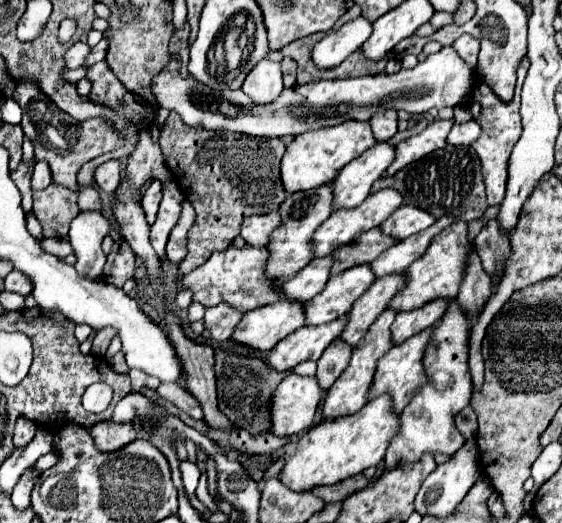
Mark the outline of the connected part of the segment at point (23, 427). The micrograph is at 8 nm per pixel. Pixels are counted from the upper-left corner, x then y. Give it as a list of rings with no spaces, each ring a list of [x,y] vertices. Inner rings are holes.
[[[19,418],[17,424],[15,424],[15,438],[13,438],[15,446],[17,446],[17,448],[27,446],[27,444],[33,440],[35,430],[37,430],[37,428],[35,428],[35,424],[31,424],[31,420],[27,420],[27,418]]]

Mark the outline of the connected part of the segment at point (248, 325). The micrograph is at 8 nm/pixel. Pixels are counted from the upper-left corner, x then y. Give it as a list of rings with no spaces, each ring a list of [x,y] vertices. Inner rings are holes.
[[[279,300],[243,314],[231,340],[253,350],[271,350],[279,340],[303,326],[303,304]]]

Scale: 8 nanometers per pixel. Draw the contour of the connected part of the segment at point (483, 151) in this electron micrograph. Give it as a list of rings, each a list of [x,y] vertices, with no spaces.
[[[527,56],[521,60],[519,70],[517,70],[517,88],[515,88],[515,98],[511,104],[503,104],[497,100],[497,96],[487,88],[487,84],[479,84],[473,90],[473,100],[471,100],[471,114],[473,120],[481,126],[481,136],[471,144],[473,150],[477,152],[481,160],[481,172],[483,172],[483,182],[485,182],[485,194],[487,194],[487,204],[497,206],[505,198],[505,182],[507,182],[507,162],[511,156],[513,146],[517,144],[521,136],[521,116],[519,116],[519,90],[521,82],[525,80],[527,74]]]

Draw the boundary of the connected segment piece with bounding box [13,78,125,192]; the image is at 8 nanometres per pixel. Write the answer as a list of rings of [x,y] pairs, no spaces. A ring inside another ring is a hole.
[[[29,78],[19,80],[17,88],[13,92],[13,100],[23,110],[21,128],[31,138],[31,142],[35,146],[35,158],[37,160],[47,160],[49,166],[51,166],[51,172],[53,172],[53,182],[61,184],[69,190],[77,192],[75,176],[85,162],[89,162],[89,160],[93,160],[93,158],[97,158],[97,156],[101,156],[101,154],[105,154],[105,152],[109,152],[109,150],[113,150],[113,148],[117,148],[125,142],[103,120],[87,120],[87,122],[79,124],[75,118],[67,116],[63,110],[59,110],[51,102],[49,96],[45,96],[39,90],[35,80],[29,80]]]

